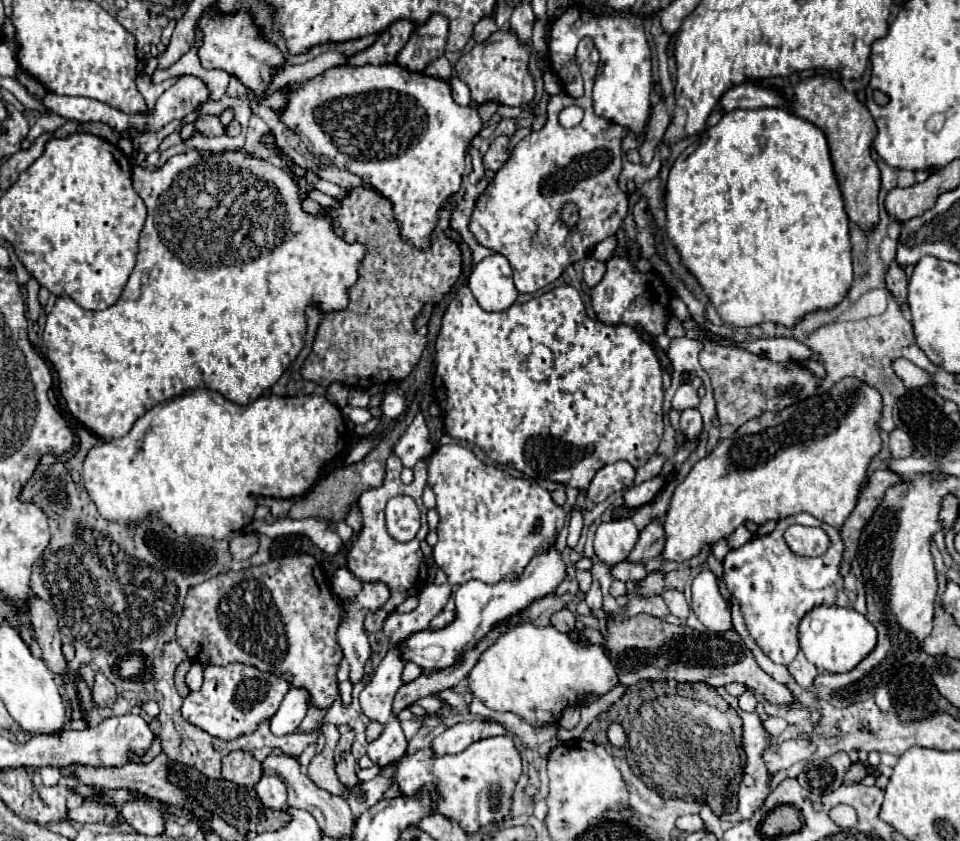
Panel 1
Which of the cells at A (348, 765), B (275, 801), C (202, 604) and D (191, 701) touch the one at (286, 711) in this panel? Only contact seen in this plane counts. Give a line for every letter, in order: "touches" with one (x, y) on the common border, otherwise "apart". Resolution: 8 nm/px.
A: apart
B: apart
C: touches (305, 690)
D: touches (279, 704)

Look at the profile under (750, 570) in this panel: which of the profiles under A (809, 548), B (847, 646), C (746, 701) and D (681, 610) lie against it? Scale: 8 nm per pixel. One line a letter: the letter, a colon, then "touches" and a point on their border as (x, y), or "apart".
A: touches (806, 526)
B: touches (804, 616)
C: apart
D: apart

